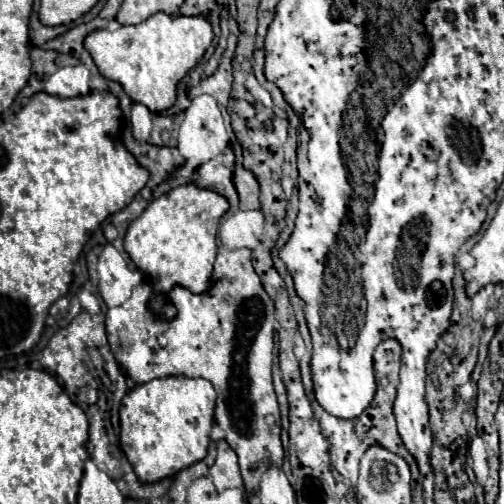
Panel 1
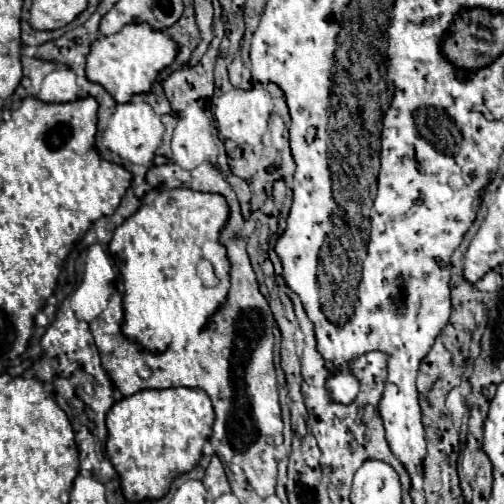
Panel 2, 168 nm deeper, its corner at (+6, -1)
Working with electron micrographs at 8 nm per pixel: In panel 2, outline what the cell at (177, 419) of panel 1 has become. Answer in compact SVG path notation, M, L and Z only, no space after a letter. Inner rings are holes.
M202 388L140 390L114 402L106 414L106 452L120 474L124 496L130 502L162 498L176 476L190 472L200 462L204 440L212 434L212 422L212 402Z

